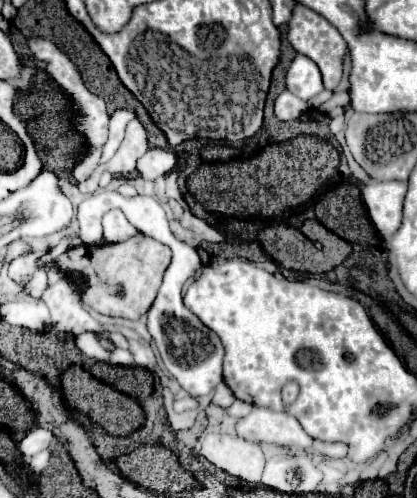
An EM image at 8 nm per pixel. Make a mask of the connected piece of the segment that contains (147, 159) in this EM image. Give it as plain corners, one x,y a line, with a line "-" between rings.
150,148
138,162
136,172
140,178
150,178
150,174
168,174
176,168
176,154
164,148

